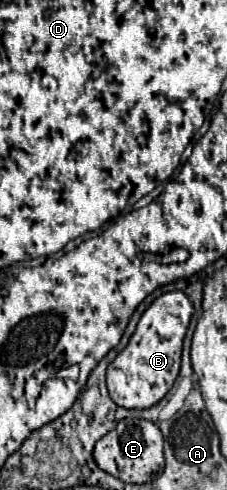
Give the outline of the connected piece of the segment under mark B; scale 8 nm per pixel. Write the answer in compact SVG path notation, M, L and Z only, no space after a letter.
M181 291L163 293L149 305L149 309L141 315L127 347L107 369L109 395L117 405L125 409L149 409L169 393L179 375L181 347L191 315L193 305Z

